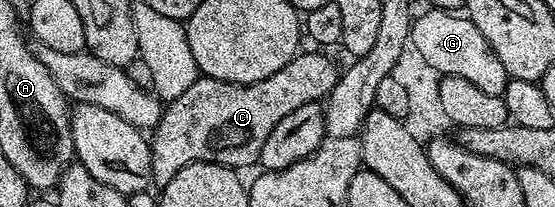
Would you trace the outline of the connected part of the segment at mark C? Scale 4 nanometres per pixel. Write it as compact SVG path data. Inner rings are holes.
M309 49L304 53L298 53L287 65L283 65L283 69L279 69L279 73L271 73L271 77L267 77L263 81L255 81L254 83L228 83L227 81L219 81L218 79L207 79L198 77L185 92L179 93L173 100L167 103L167 106L161 112L161 120L157 126L152 128L151 138L149 139L149 149L151 151L151 169L153 175L152 186L160 189L171 181L171 177L175 177L175 173L179 173L179 169L183 169L192 163L218 163L224 167L234 169L242 169L241 167L249 167L252 163L256 164L261 158L261 150L263 149L263 141L267 141L267 136L271 134L271 129L275 129L275 125L279 125L279 121L283 121L283 117L287 117L287 113L293 112L294 109L299 109L299 105L307 105L308 103L321 103L329 94L331 89L335 89L337 84L337 76L339 67L336 67L331 60L328 59L328 54L322 53L317 49Z

